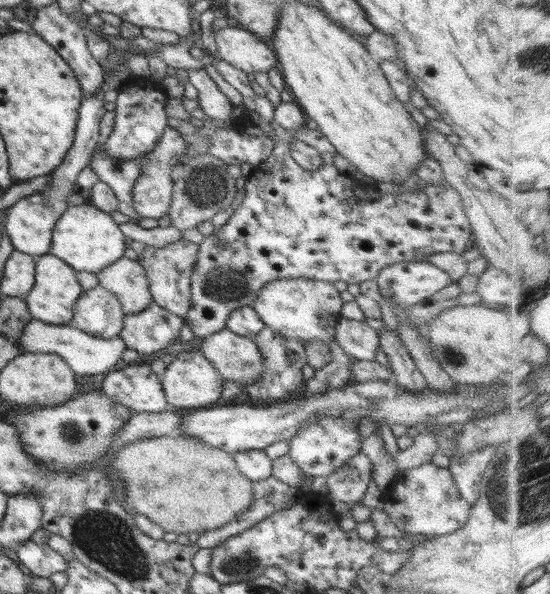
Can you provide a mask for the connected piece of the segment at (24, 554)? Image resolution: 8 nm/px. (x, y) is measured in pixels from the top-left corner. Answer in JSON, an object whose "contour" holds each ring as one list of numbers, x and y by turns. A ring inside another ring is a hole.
{"contour":[[28,540,16,549,19,560,38,577,50,577,52,573,62,573,67,570,64,557,54,551,47,543,38,545]]}

